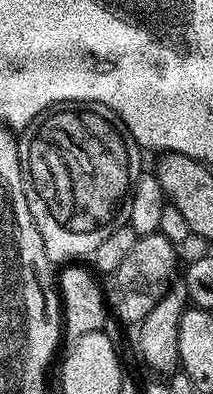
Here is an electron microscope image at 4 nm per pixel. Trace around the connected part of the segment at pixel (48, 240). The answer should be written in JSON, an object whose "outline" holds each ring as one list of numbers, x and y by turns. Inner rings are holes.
{"outline":[[68,104,63,108,49,109,33,120,29,126,24,127,18,138,18,149,20,151,20,171,24,177,26,204,30,208,30,216,38,228,38,232,42,236,42,244,46,248,46,256,54,264,68,264,73,260,87,259,96,251,98,244,102,244,102,240,106,240,106,236,110,236,110,232,128,225,130,204,132,203,132,187,142,173,142,167,140,167,141,151,134,148,128,131,124,129,124,123,112,111,105,110,95,104]]}

